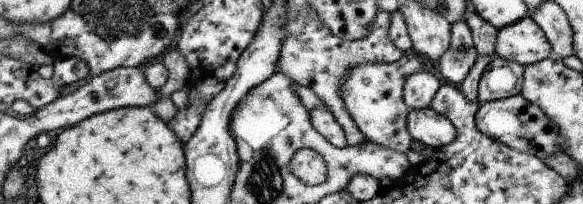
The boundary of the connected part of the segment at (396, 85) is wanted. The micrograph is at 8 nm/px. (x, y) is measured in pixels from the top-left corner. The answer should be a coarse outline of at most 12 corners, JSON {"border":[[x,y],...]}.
{"border":[[408,51],[396,63],[349,72],[345,103],[372,143],[397,152],[412,135],[403,98],[424,69]]}

